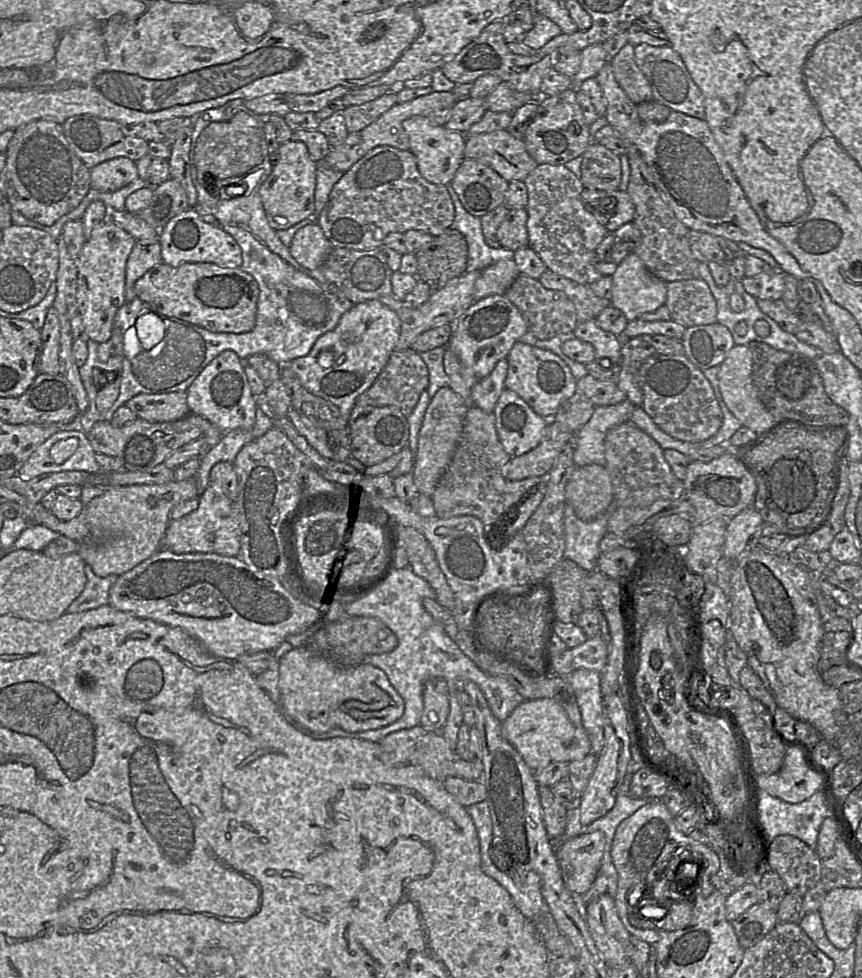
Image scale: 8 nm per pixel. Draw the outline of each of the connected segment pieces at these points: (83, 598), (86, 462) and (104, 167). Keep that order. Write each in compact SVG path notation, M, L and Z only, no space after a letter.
M85 563L86 584L82 593L69 605L68 613L84 612L109 604L109 594L118 576L111 574L106 577L97 576L92 568Z
M73 431L73 436L79 442L77 450L64 463L55 463L50 457L50 450L47 452L48 470L37 471L36 467L32 473L27 475L18 475L23 479L30 479L42 474L57 473L64 471L84 471L89 473L100 473L103 470L95 459L95 451L87 439L87 433L83 431Z
M115 158L92 167L90 176L92 190L114 192L136 180L138 170L134 161Z

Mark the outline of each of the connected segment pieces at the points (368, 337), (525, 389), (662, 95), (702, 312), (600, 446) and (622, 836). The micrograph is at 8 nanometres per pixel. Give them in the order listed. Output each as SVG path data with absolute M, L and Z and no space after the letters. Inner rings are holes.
M377 301L354 304L336 327L320 336L311 351L289 363L300 384L312 395L334 404L348 420L356 399L375 382L400 336L400 319Z
M517 341L506 360L508 371L505 388L516 392L538 415L548 420L551 420L560 405L577 391L577 380L569 367L551 351Z
M639 44L634 47L635 62L646 77L652 91L652 101L656 101L671 110L705 120L704 97L692 80L681 57L671 46L655 47Z
M700 278L668 282L665 306L670 311L671 320L682 324L686 328L717 322L716 300L708 284Z
M628 399L614 405L597 406L589 421L574 433L573 460L575 464L605 466L606 433L621 423L630 422L630 414L635 406Z
M652 802L642 806L630 817L623 820L617 827L611 849L612 861L618 872L618 886L614 900L618 915L630 935L649 944L655 944L660 940L659 933L656 930L636 927L631 923L631 918L636 918L638 905L641 900L647 897L653 897L649 891L650 884L656 877L661 879L661 874L668 866L668 861L672 857L672 854L675 851L676 853L681 853L684 849L696 851L701 855L702 860L699 862L699 879L694 880L684 891L688 891L690 896L693 894L692 890L694 886L699 885L702 897L710 896L715 890L715 887L711 883L711 877L720 868L718 855L707 845L695 841L680 832L674 824L674 817L669 813L663 803ZM633 890L635 891L631 894ZM635 893L637 895L631 898Z

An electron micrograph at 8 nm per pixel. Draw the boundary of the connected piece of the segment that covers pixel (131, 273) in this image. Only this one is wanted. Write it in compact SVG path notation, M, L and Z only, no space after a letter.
M136 241L126 264L126 301L138 298L134 291L135 282L148 270L161 263L163 262L158 241Z

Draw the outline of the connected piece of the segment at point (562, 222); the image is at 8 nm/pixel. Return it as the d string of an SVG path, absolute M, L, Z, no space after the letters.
M540 164L524 179L528 190L527 229L529 247L546 264L548 270L575 281L590 285L604 275L593 265L596 248L609 233L583 205L581 180L564 164Z

